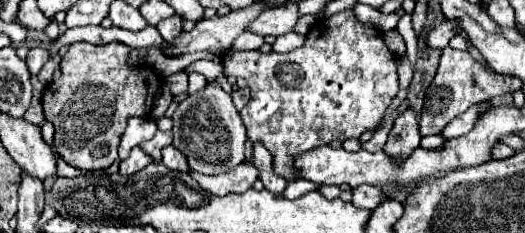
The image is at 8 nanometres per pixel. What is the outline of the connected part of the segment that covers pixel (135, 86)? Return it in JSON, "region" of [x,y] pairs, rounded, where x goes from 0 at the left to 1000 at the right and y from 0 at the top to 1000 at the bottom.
{"region":[[[143,180],[116,258],[116,335],[90,361],[82,403],[86,506],[105,541],[101,627],[139,721],[192,730],[223,687],[223,627],[246,498],[288,481],[307,335],[276,275],[246,275],[250,206],[230,180],[177,197]]]}

